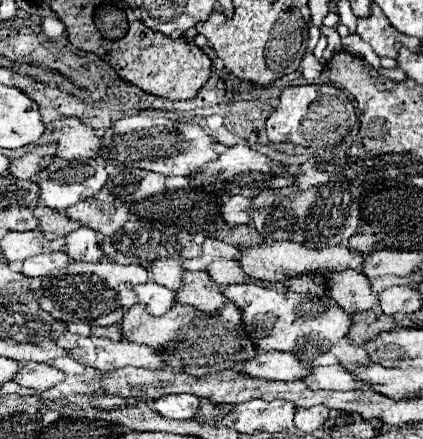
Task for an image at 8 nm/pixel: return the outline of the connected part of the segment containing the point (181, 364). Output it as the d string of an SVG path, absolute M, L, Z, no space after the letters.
M231 303L211 313L203 313L191 305L175 305L161 317L151 317L151 313L143 309L143 305L133 305L121 321L121 329L123 337L133 343L163 349L171 369L187 371L189 375L203 375L207 371L235 369L235 365L249 361L259 353L259 349L255 349L255 343L247 339L241 319L243 317L239 313L239 307Z

